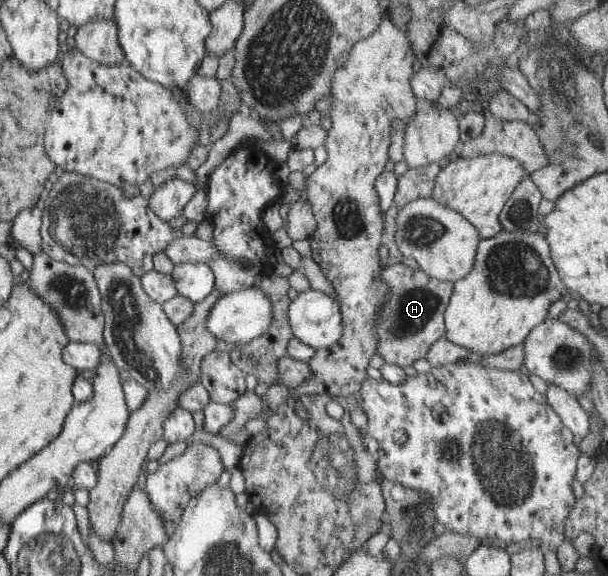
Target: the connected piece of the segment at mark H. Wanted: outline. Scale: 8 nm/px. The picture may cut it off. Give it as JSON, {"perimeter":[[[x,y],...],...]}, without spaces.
{"perimeter":[[[402,263],[387,264],[378,277],[389,285],[389,292],[376,320],[376,353],[385,363],[403,368],[425,358],[431,344],[444,334],[444,310],[454,283],[439,281]]]}

